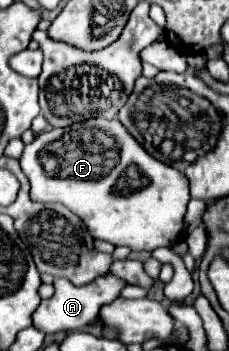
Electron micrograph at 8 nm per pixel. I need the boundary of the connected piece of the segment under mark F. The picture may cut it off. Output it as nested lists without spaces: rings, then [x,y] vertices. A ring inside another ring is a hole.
[[[94,118],[70,128],[42,132],[28,144],[20,156],[22,172],[30,180],[30,198],[34,202],[58,202],[72,210],[96,240],[114,246],[128,246],[132,252],[174,246],[182,236],[182,220],[190,200],[188,180],[178,170],[152,158],[118,120]]]

